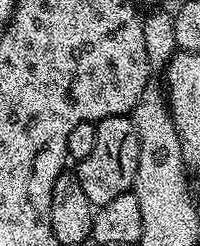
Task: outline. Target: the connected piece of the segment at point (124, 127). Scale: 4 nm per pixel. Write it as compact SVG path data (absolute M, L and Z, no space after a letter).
M130 115L110 116L96 123L93 150L83 160L78 161L74 174L81 182L91 205L102 206L134 189L140 158L139 135Z

